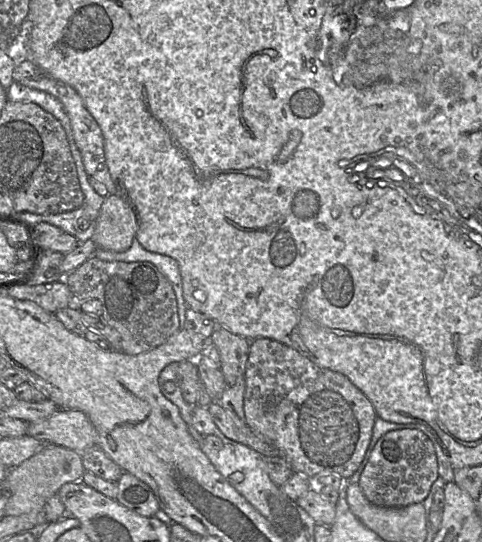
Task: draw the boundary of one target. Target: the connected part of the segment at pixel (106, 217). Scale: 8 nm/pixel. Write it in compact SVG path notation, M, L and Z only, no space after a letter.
M110 194L100 208L91 240L96 248L113 252L128 250L138 230L134 209L118 194Z

